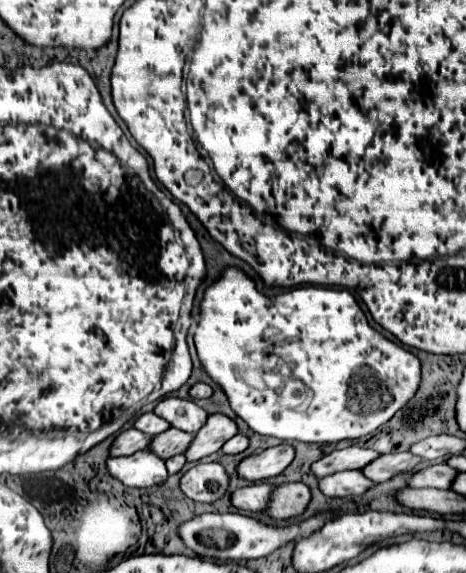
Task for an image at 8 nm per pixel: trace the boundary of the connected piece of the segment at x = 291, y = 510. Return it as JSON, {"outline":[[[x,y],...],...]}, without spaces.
{"outline":[[[301,482],[295,484],[281,484],[271,492],[271,498],[267,502],[265,514],[273,520],[289,520],[305,512],[309,504],[309,488]]]}

